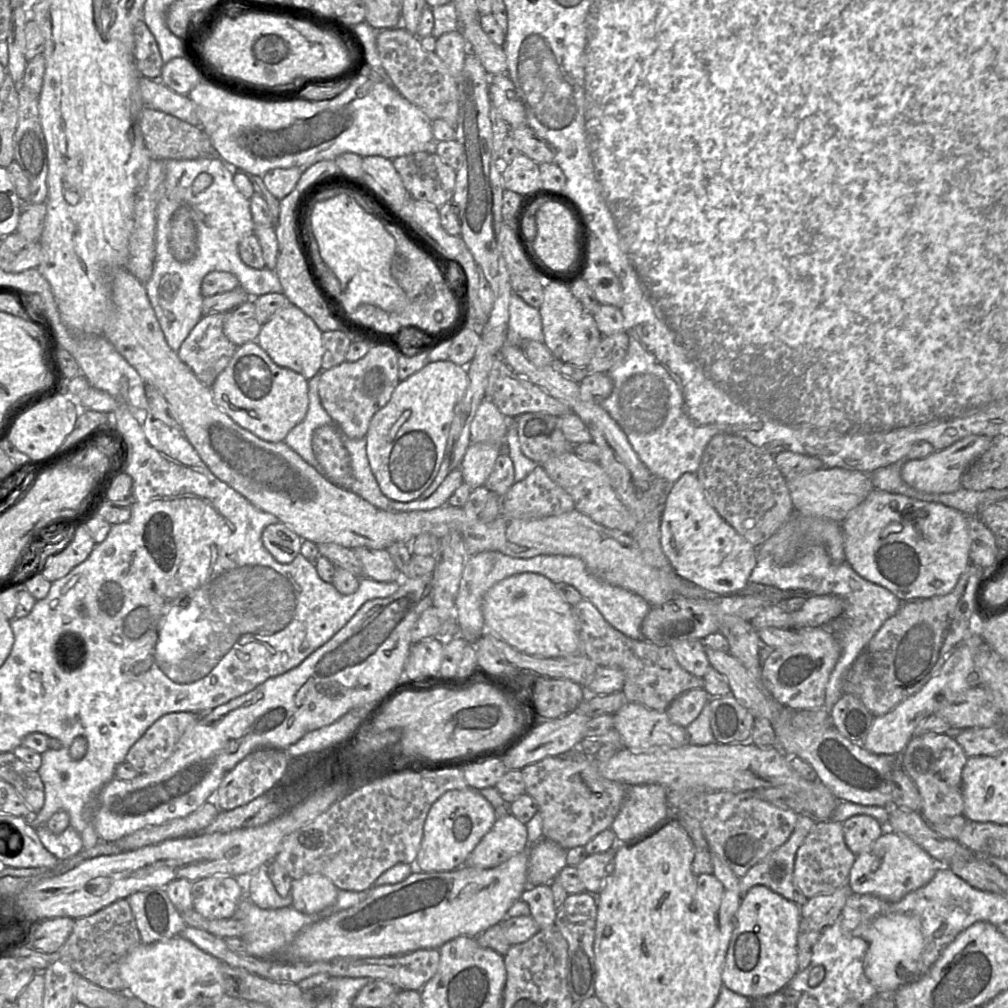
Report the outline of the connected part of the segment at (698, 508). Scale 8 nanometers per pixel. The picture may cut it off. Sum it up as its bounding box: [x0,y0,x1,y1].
[660,473,757,597]

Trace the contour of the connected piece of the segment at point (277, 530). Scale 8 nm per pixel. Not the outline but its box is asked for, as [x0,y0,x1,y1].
[262,522,302,564]

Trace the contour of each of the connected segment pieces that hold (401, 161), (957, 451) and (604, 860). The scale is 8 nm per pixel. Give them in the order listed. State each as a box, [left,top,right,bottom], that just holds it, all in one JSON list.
[[392,152,457,208],[901,436,992,494],[576,849,614,896]]

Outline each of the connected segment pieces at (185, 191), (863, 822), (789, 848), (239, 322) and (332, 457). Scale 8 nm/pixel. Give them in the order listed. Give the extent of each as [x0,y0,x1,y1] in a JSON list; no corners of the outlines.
[[145,159,283,352],[842,815,885,855],[740,813,816,906],[223,299,262,347],[312,425,355,490]]

